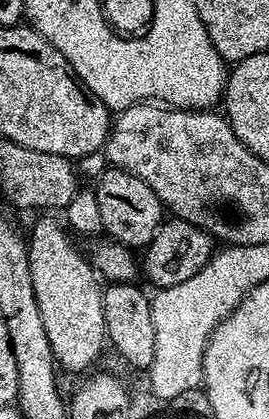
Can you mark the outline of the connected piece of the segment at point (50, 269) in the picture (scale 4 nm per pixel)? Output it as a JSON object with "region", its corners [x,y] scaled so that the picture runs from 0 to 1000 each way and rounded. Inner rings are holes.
{"region":[[[141,516],[126,530],[126,542],[104,549],[104,575],[97,589],[104,592],[104,630],[119,640],[119,690],[134,697],[134,728],[149,733],[149,757],[164,773],[164,795],[178,800],[178,821],[193,821],[193,840],[201,842],[204,866],[219,876],[249,874],[260,883],[290,883],[301,874],[335,874],[379,845],[379,833],[398,833],[401,819],[394,814],[394,785],[387,783],[387,726],[379,723],[379,695],[387,690],[383,675],[372,671],[368,656],[357,652],[346,635],[335,630],[335,618],[316,604],[275,589],[275,578],[257,568],[249,542],[227,527],[216,530],[201,516]]]}

